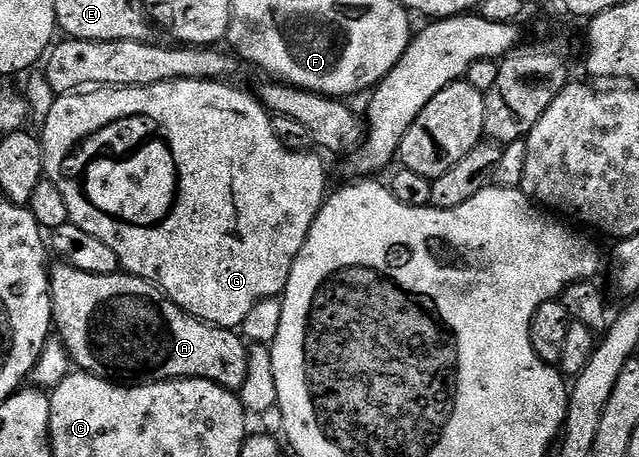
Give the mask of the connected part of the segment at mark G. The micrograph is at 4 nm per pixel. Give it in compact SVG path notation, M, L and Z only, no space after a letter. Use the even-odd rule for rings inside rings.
M164 81L158 85L148 85L138 89L132 87L128 89L97 87L92 91L78 91L68 95L61 95L54 100L57 102L50 107L49 114L45 117L45 130L39 133L39 140L42 149L45 150L44 176L47 178L48 184L50 181L57 188L57 193L61 196L61 201L65 204L66 211L69 212L68 220L72 224L77 225L83 231L87 231L87 235L95 235L95 239L99 239L99 243L107 243L107 247L111 247L111 251L115 251L117 264L124 272L130 273L132 277L141 277L144 281L149 281L156 285L168 300L177 304L190 317L198 317L208 325L217 325L220 329L236 330L243 323L243 319L247 319L247 314L251 311L251 307L255 307L255 303L259 303L263 299L271 299L272 297L280 298L284 294L287 287L287 279L291 275L291 267L295 263L295 259L299 255L299 251L303 247L303 243L319 215L321 206L325 204L327 188L325 189L325 165L316 157L318 154L313 151L308 153L287 151L287 147L283 147L283 143L279 143L279 139L275 139L273 123L264 104L254 94L253 98L251 94L244 93L243 90L236 89L235 86L229 84L233 83L226 83L225 81Z

